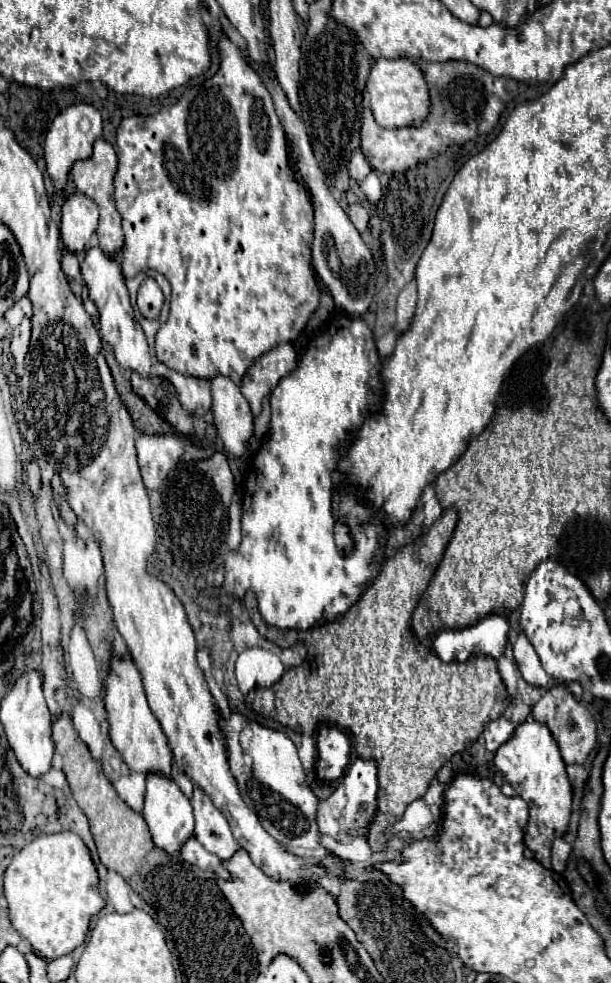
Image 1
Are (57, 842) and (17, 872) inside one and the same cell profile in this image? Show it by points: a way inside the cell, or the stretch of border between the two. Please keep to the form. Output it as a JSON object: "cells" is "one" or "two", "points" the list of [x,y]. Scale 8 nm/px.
{"cells":"one","points":[[35,845],[19,877]]}

